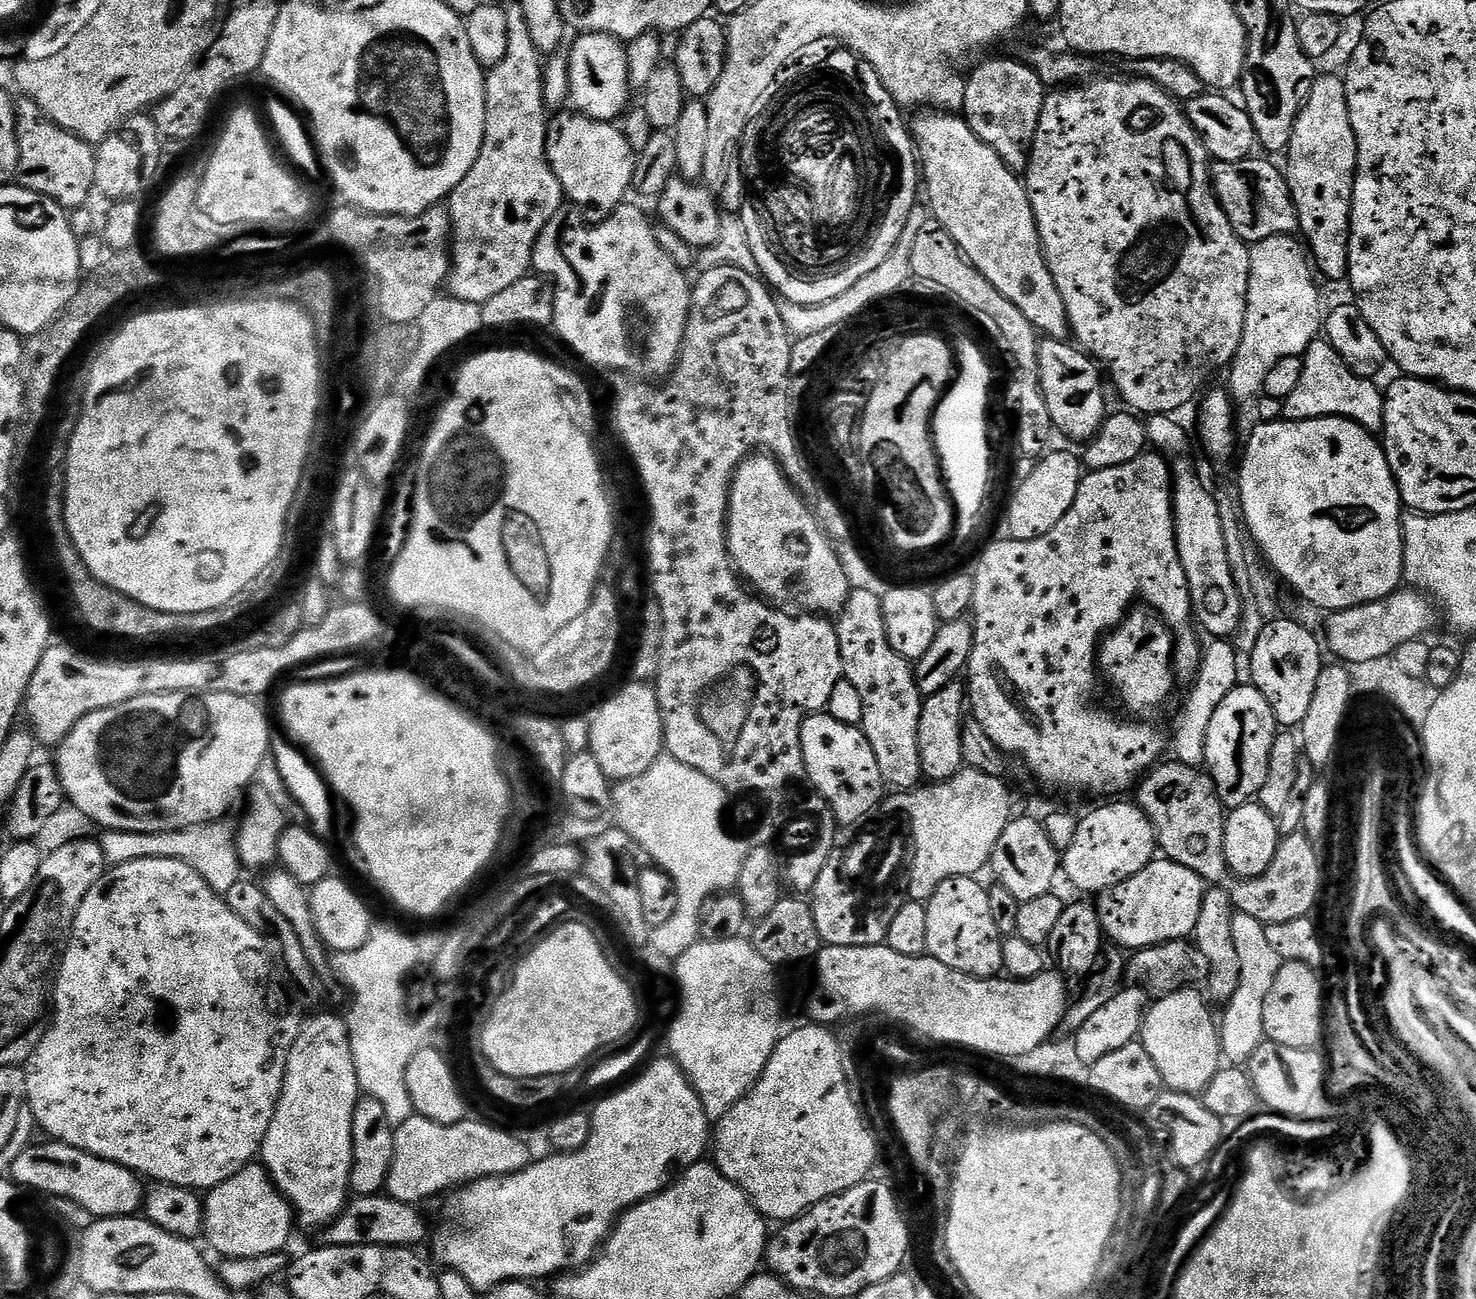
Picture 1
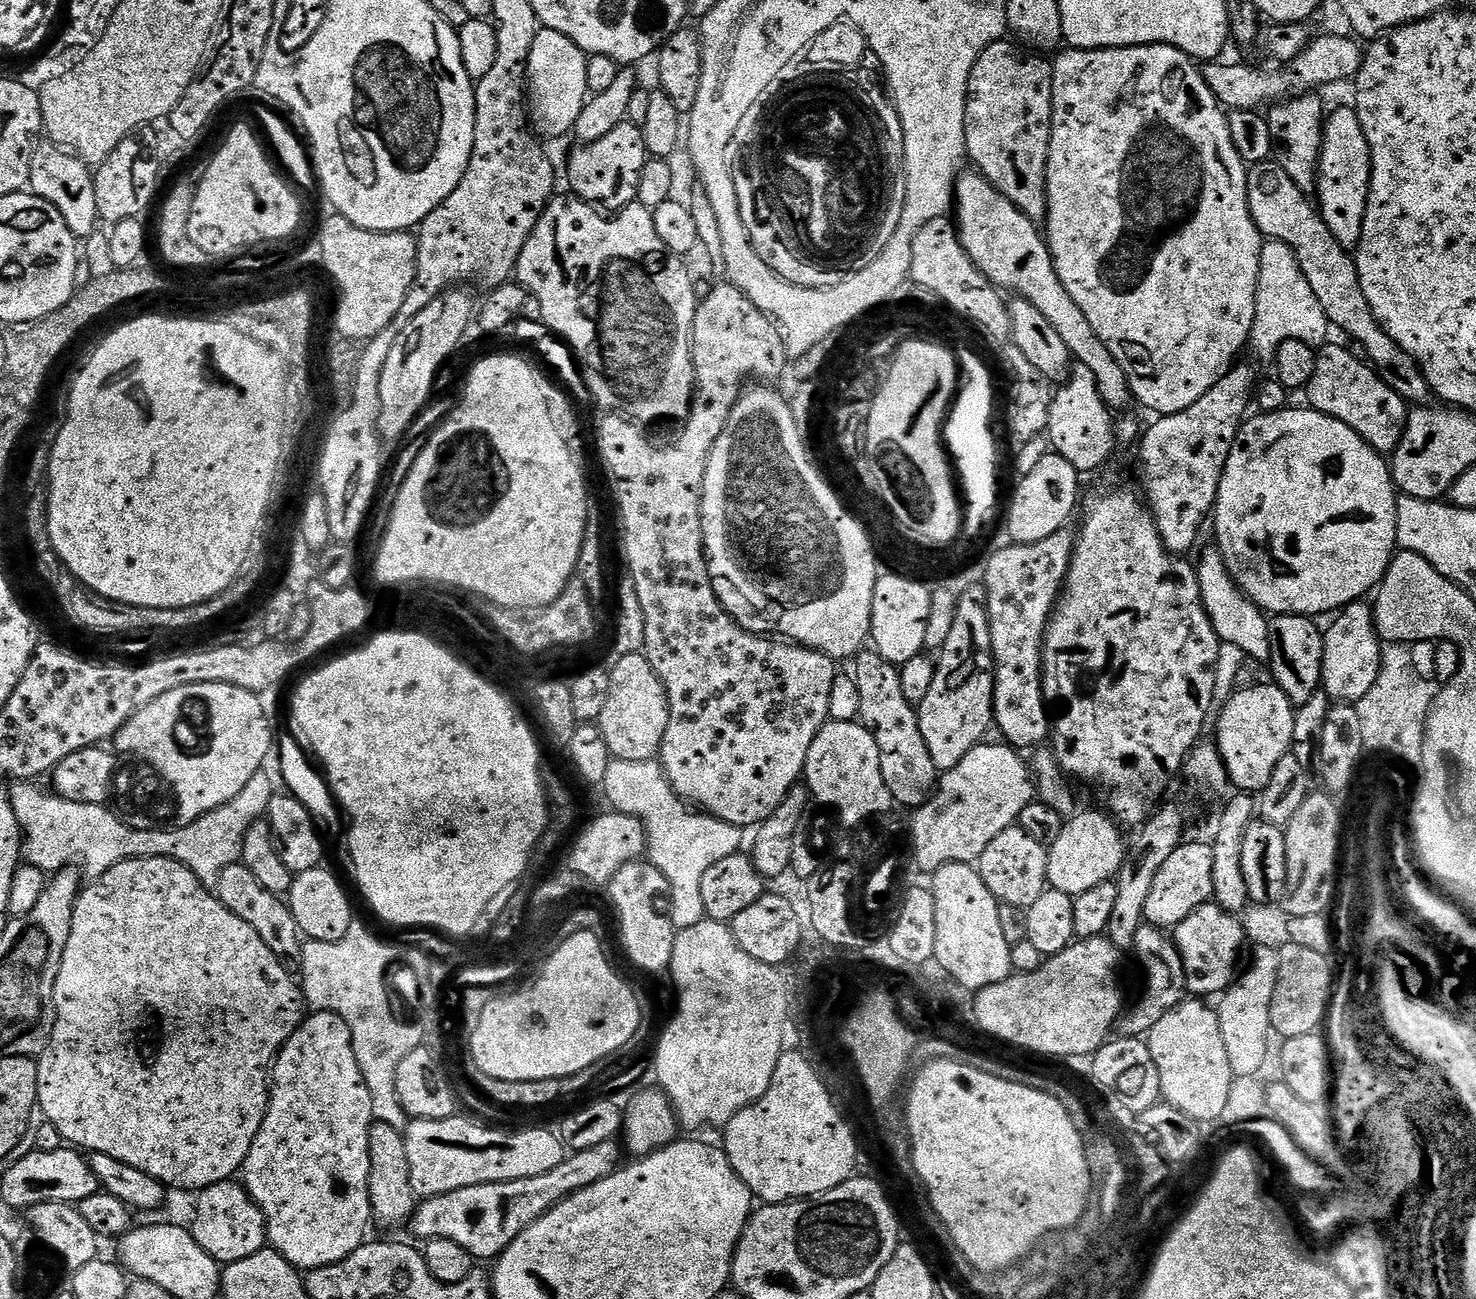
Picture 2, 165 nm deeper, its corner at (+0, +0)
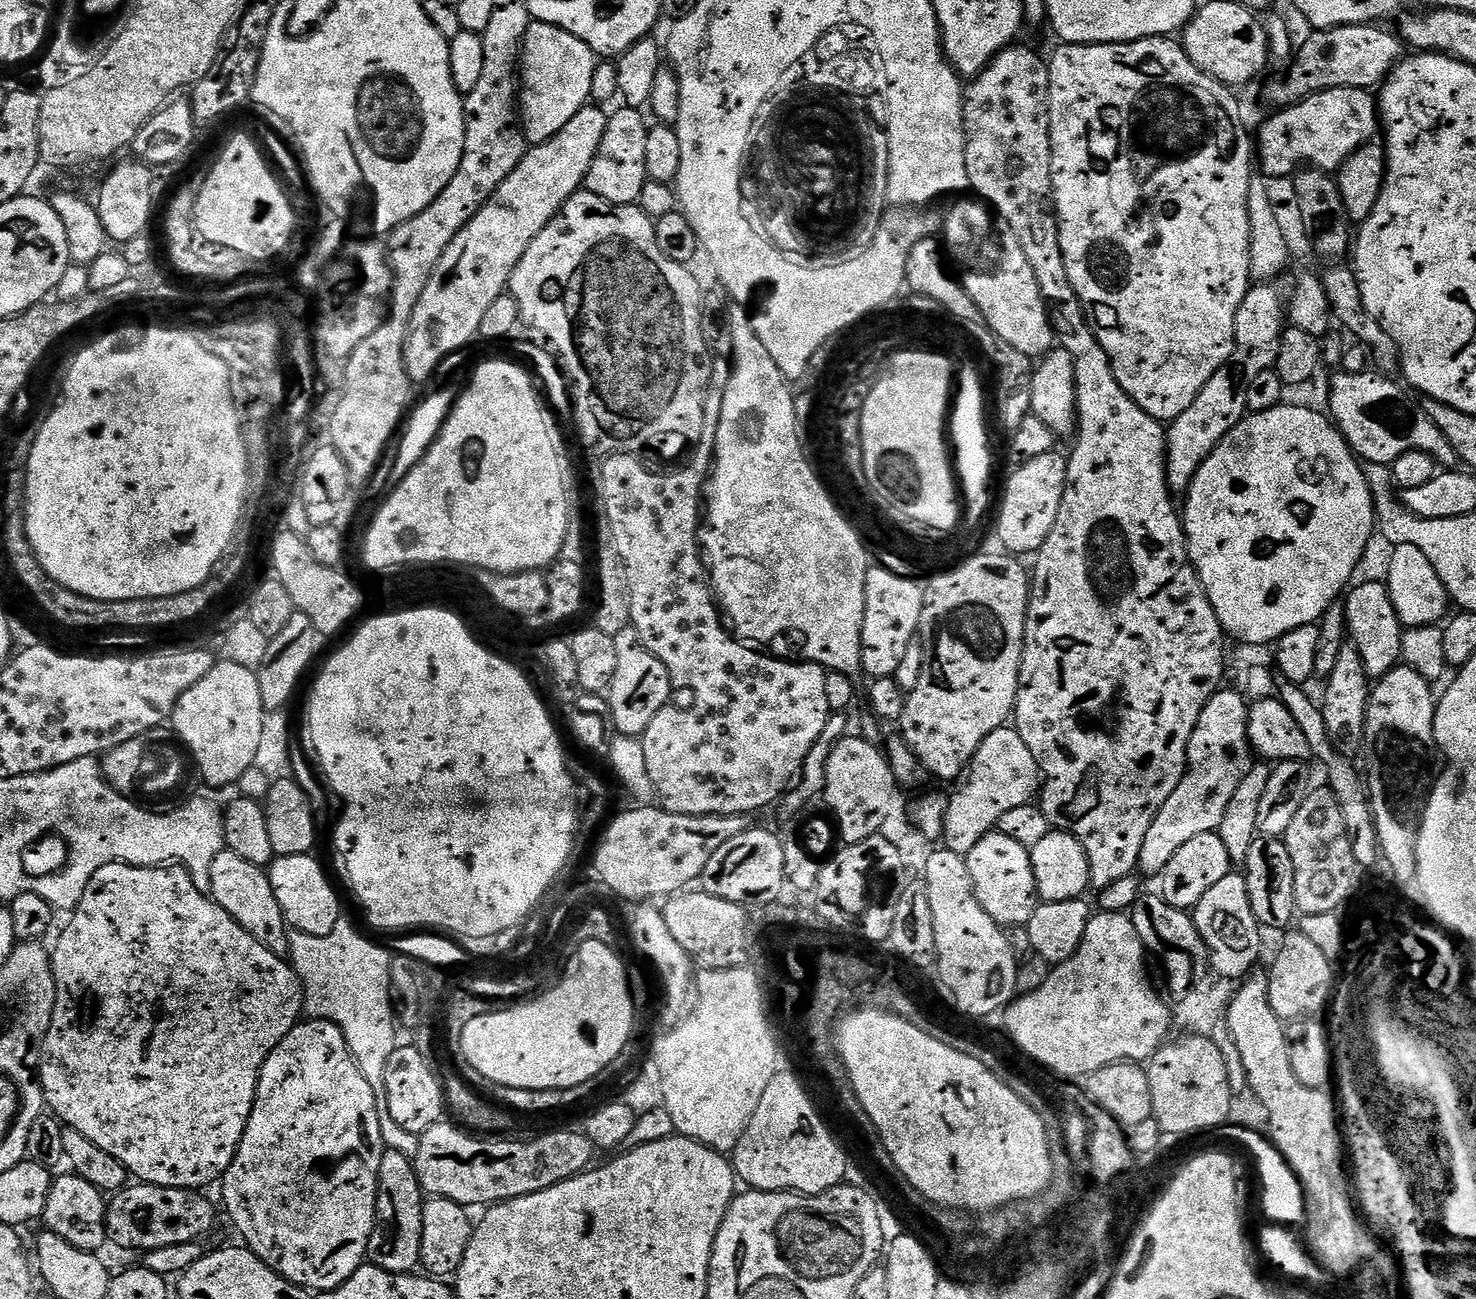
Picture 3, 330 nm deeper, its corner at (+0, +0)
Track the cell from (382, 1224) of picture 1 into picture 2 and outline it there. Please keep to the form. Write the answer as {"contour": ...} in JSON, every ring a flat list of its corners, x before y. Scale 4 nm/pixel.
{"contour":[[619,1139,598,1142,598,1146,590,1146,590,1150,565,1155,554,1170,534,1174,534,1178,462,1186,462,1190,450,1190,441,1196,421,1199,412,1213,410,1229,420,1242,448,1238,469,1252,473,1261,492,1262,508,1249,510,1242,514,1242,522,1230,526,1230,526,1226,538,1222,538,1218,562,1203,567,1196,573,1196,586,1186,594,1186,594,1182,602,1182,602,1178,610,1178,610,1174,617,1172,625,1160,626,1148]]}

